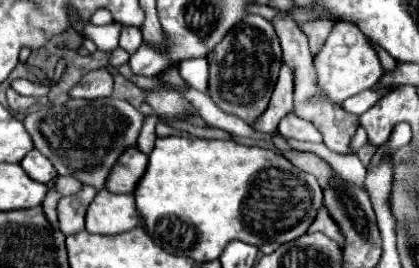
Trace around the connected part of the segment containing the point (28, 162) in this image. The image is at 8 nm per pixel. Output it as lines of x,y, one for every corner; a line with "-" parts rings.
36,148
24,156
20,166
36,182
48,182
48,180
52,180
56,176
56,170
54,170
52,162
46,156
42,156

